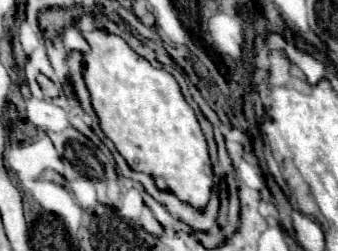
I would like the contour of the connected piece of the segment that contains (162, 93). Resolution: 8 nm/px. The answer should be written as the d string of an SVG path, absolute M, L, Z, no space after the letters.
M99 28L93 32L83 32L83 38L91 46L89 52L83 52L83 80L105 136L117 146L119 154L127 160L133 170L145 172L153 178L163 178L167 190L177 194L183 202L189 202L197 208L205 206L213 188L213 170L207 152L207 142L195 118L195 112L183 98L175 78L167 70L153 68L143 56L133 52L129 44L117 34Z

